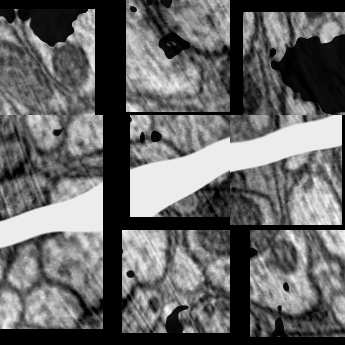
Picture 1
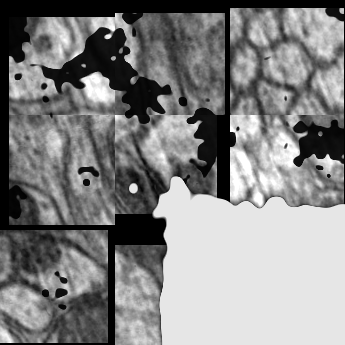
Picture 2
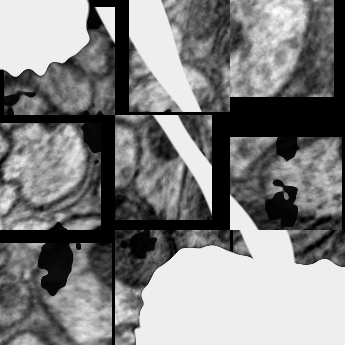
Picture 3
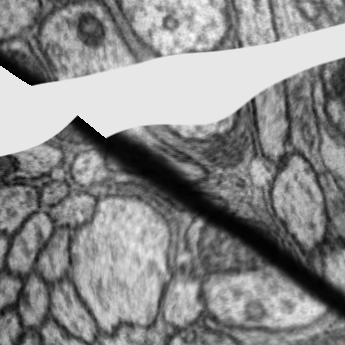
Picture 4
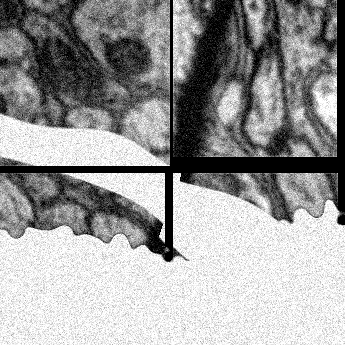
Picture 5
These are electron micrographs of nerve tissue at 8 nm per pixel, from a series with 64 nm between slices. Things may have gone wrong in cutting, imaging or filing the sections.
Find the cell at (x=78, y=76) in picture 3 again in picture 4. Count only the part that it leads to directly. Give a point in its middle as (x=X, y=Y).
(x=77, y=208)

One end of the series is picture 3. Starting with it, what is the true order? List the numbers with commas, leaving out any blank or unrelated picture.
3, 2, 5, 1, 4

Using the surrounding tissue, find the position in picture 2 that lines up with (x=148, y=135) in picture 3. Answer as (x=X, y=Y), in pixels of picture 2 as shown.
(x=27, y=272)

